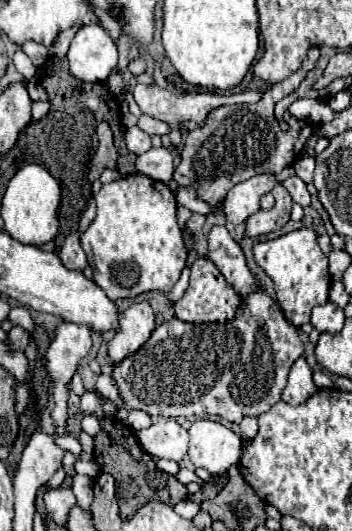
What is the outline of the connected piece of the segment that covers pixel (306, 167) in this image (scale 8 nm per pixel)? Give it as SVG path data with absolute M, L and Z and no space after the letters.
M301 156L295 164L293 164L293 168L295 168L295 174L303 180L303 182L313 182L313 170L315 170L315 160L313 160L313 156Z

